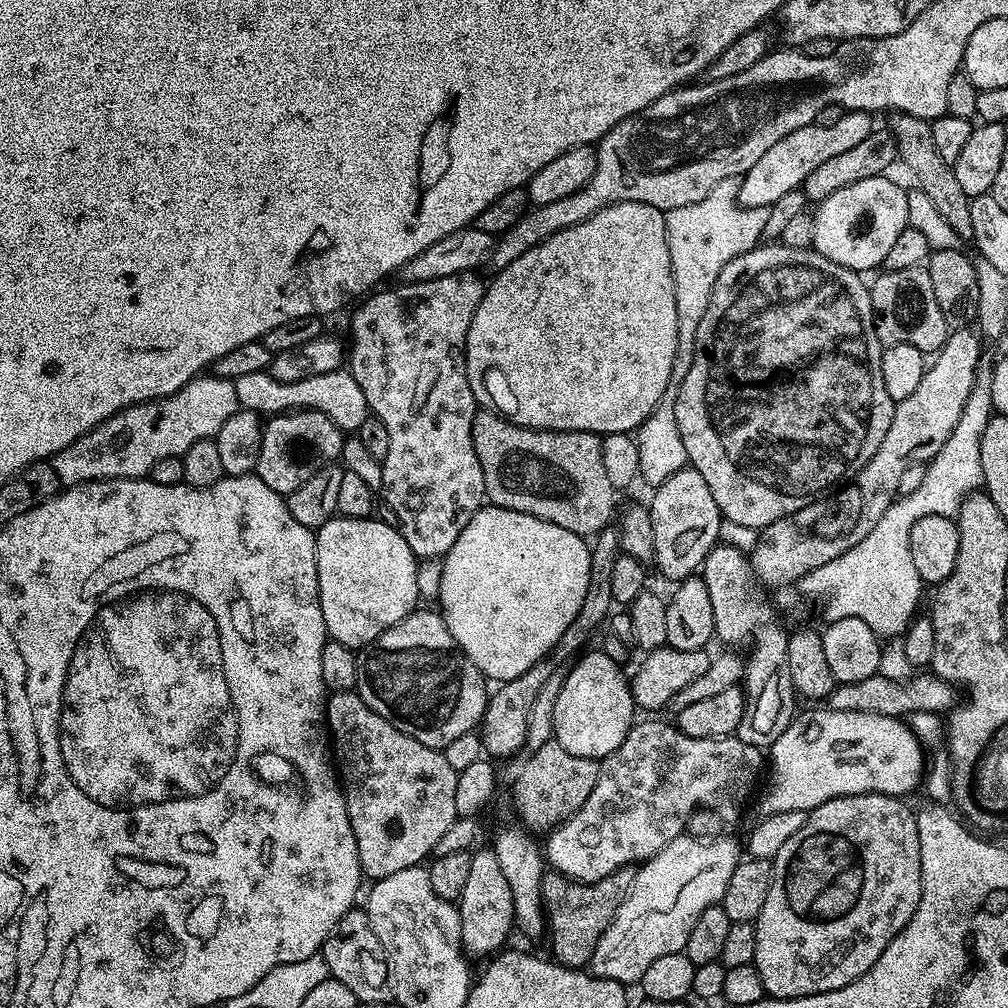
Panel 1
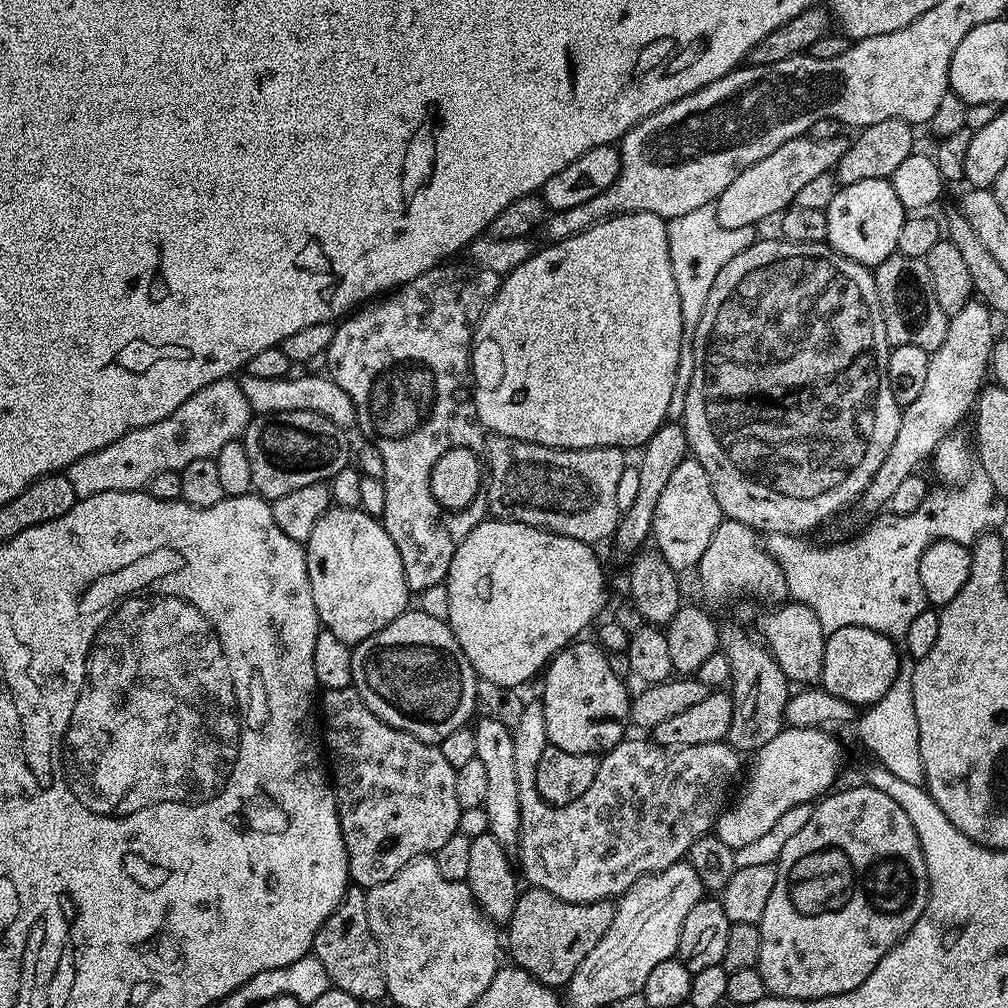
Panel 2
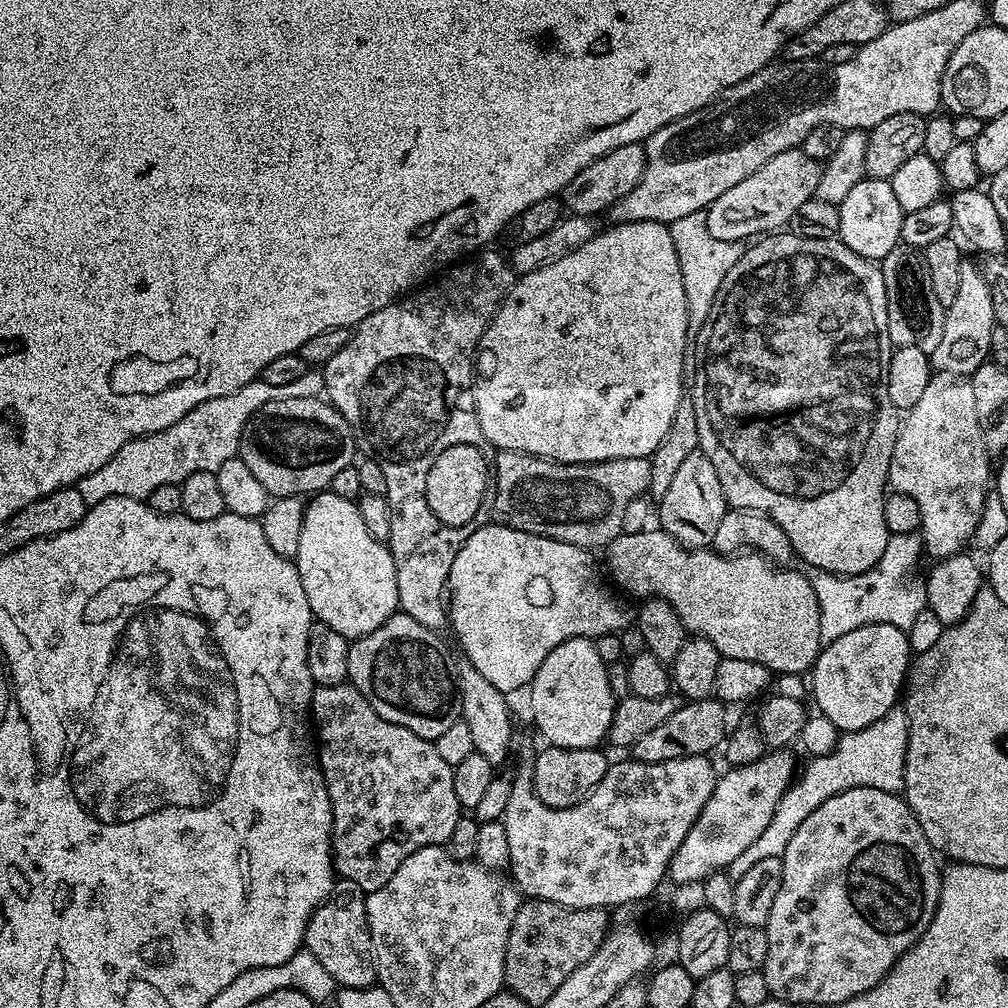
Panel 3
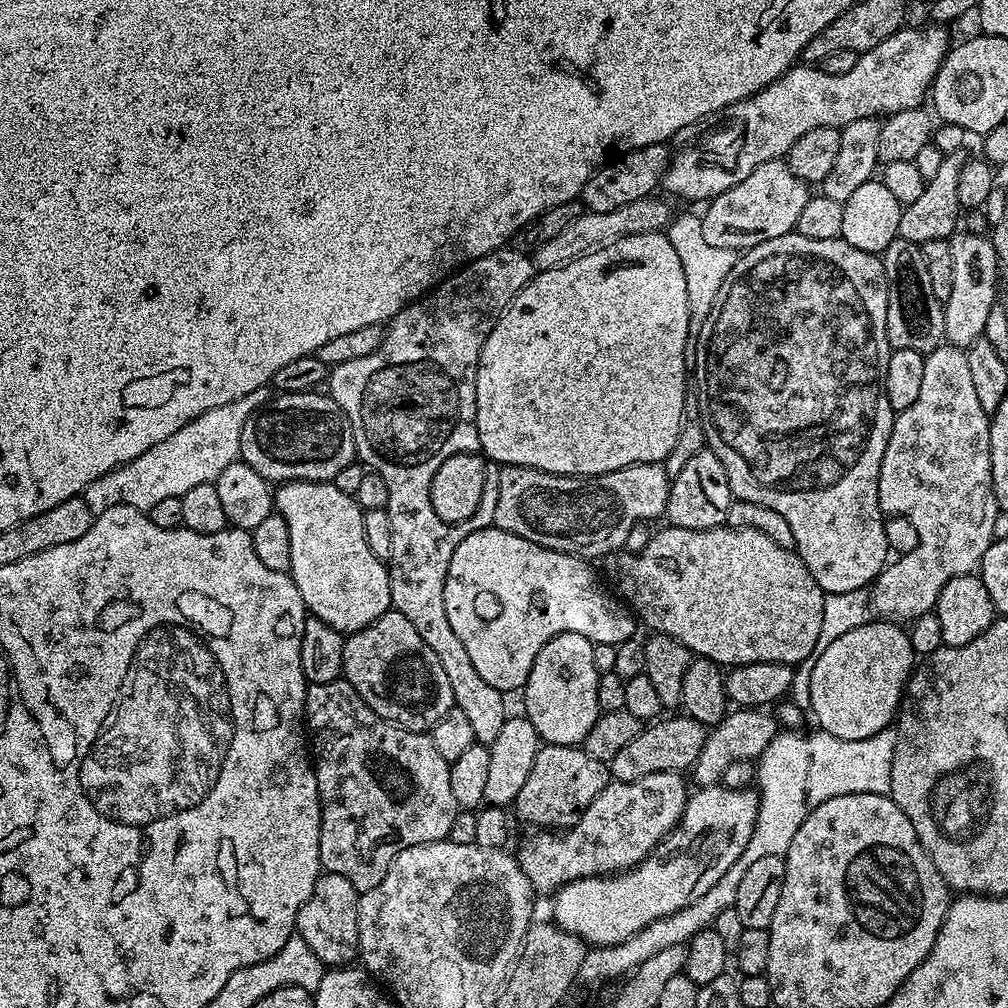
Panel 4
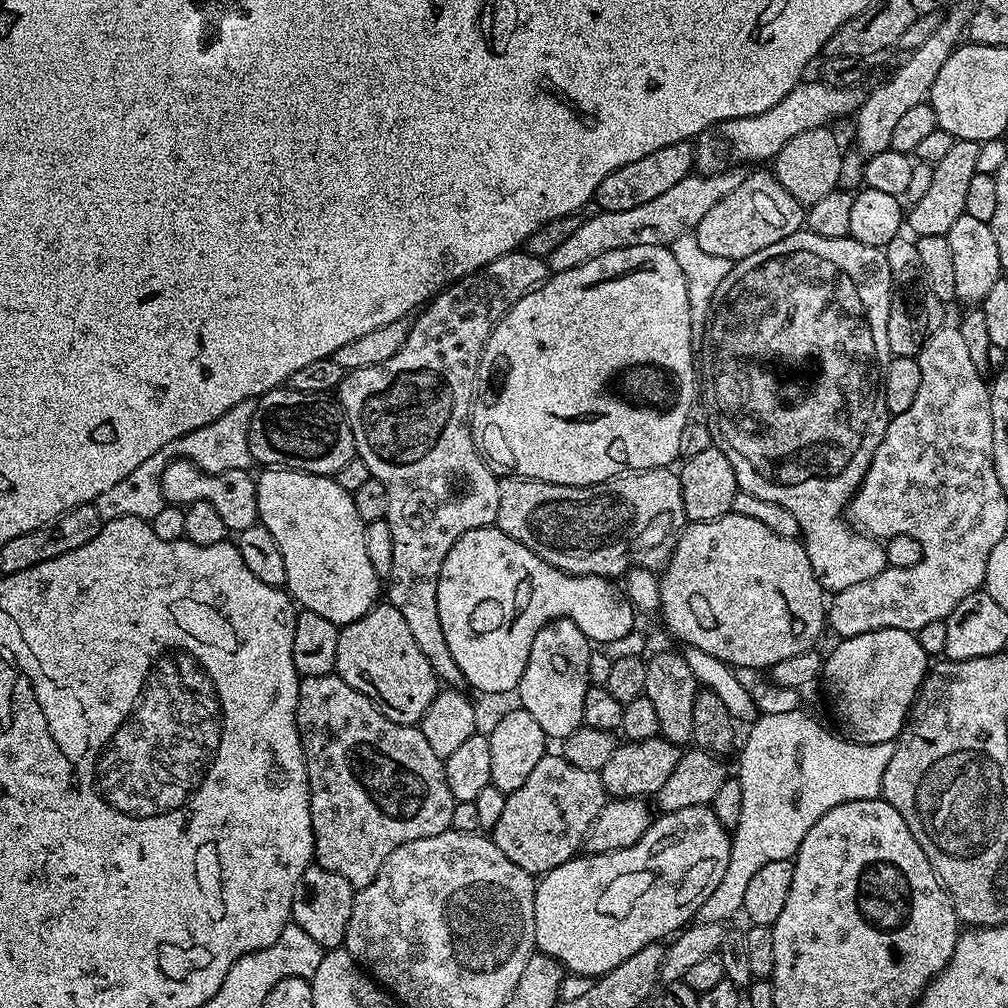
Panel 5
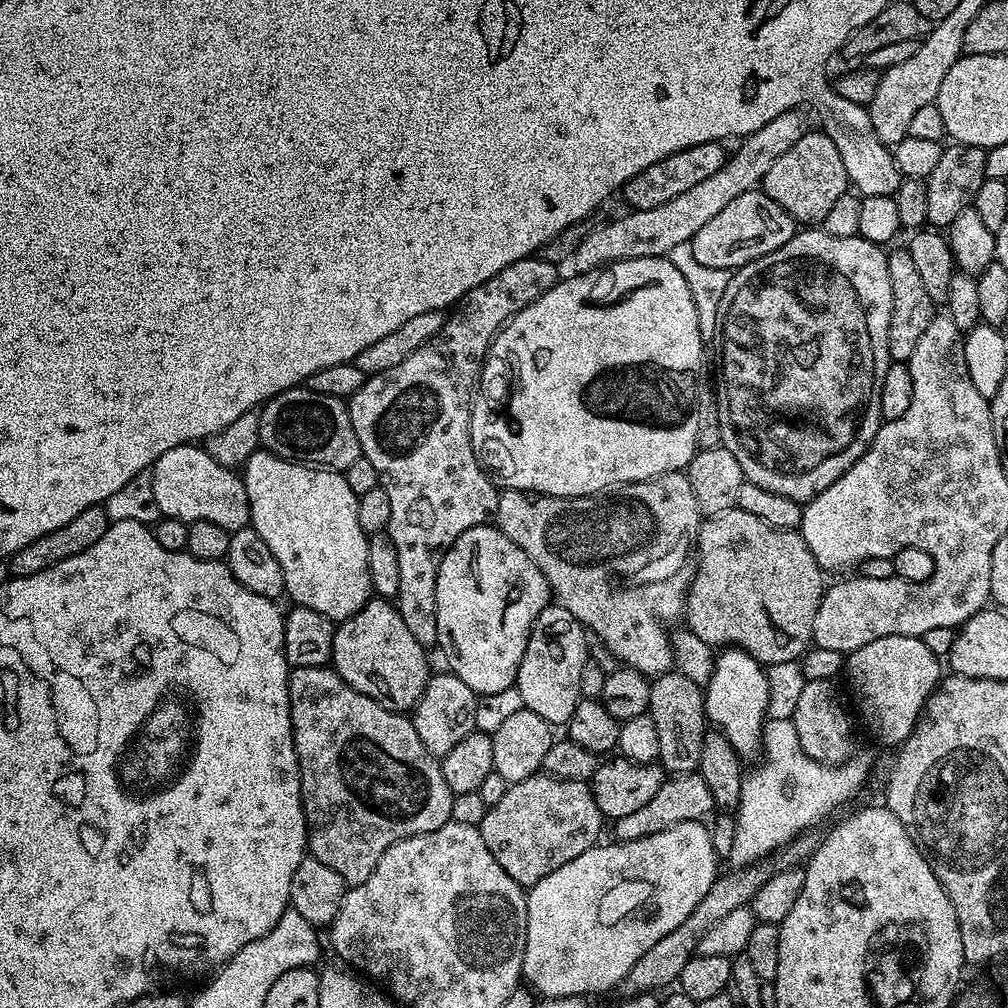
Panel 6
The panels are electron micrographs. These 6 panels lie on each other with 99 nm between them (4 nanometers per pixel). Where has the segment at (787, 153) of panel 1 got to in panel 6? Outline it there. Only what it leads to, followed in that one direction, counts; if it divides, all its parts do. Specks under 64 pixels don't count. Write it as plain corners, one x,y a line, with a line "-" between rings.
753,190
746,194
738,194
734,202
729,202
723,210
718,210
698,234
691,238
694,258
702,262
702,266
718,266
735,270
741,268
744,264
754,262
774,250
778,246
786,246
790,238
795,236
798,231
798,225
774,198
770,198
762,190

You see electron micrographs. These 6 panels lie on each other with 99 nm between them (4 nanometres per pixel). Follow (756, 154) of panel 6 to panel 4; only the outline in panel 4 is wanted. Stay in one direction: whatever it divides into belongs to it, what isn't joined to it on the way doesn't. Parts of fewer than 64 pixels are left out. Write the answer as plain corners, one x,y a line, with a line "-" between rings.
653,194
644,197
638,202
630,202
626,206
618,206
618,210
609,212
584,213
570,226
564,227
562,234
550,238
550,242
542,242
534,250
534,264
541,272
554,270
566,266
571,260
577,260
579,256
594,251
595,248
605,248
610,242
614,242
623,236
630,234
642,234
643,232
664,232
674,219
674,211
667,204
667,199
659,200
659,195

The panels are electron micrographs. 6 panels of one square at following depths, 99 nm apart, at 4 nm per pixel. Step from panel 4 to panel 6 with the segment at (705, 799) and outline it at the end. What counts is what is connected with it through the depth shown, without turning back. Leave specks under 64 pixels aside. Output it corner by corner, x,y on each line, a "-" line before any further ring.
699,820
678,822
678,826
670,826
658,834
650,834
646,838
611,842
612,844
604,843
597,843
595,848
586,850
586,854
578,854
578,858
574,858
574,862
566,862
566,866
558,866
558,870
554,870
554,874
546,874
546,878
542,878
537,884
533,884
527,889
526,936
520,970
523,979
525,981
528,979
532,983
531,991
537,997
550,1000
567,996
591,998
591,996
598,995
599,992
608,992
611,988
617,989
626,978
626,974
630,974
634,962
638,962
638,958
642,958
642,954
646,954
646,950
650,950
650,946
654,946
654,942
666,938
666,934
670,934
670,930
678,930
678,926
682,926
682,922
686,922
686,918
690,918
690,914
694,914
694,906
698,906
698,902
702,902
702,898
706,898
706,890
710,890
710,886
714,886
718,875
718,869
716,869
718,857
712,845
709,825

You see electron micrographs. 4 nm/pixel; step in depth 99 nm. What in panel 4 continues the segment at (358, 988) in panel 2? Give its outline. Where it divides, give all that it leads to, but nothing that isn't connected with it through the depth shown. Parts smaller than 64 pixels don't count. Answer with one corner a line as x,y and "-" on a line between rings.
324,872
318,879
310,898
298,910
296,932
318,954
325,966
348,966
360,955
358,946
358,906
361,893
342,874

